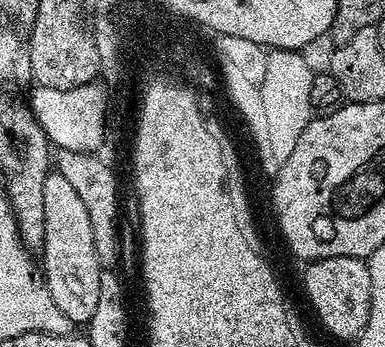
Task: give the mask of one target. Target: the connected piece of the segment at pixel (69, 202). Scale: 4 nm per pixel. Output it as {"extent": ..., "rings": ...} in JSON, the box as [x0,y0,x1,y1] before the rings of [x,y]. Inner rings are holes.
{"extent":[43,171,103,326],"rings":[[[50,171],[47,182],[43,182],[43,234],[45,235],[45,272],[43,283],[48,299],[59,306],[75,326],[85,326],[98,305],[99,278],[103,265],[95,254],[95,234],[91,234],[91,218],[87,214],[87,206],[83,206],[83,198],[79,198],[79,190],[71,187],[71,182],[63,178],[59,171]]]}

